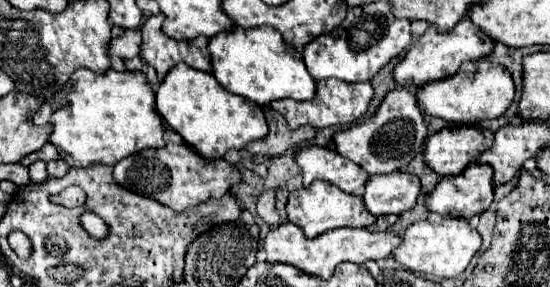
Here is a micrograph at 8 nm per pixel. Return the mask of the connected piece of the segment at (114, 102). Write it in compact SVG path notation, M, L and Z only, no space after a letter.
M81 68L71 76L67 104L63 106L63 94L55 96L35 112L31 122L35 126L53 126L49 144L53 144L61 160L73 168L87 168L93 164L115 166L119 160L139 150L163 148L163 120L155 112L155 92L141 72L109 70L97 76Z

